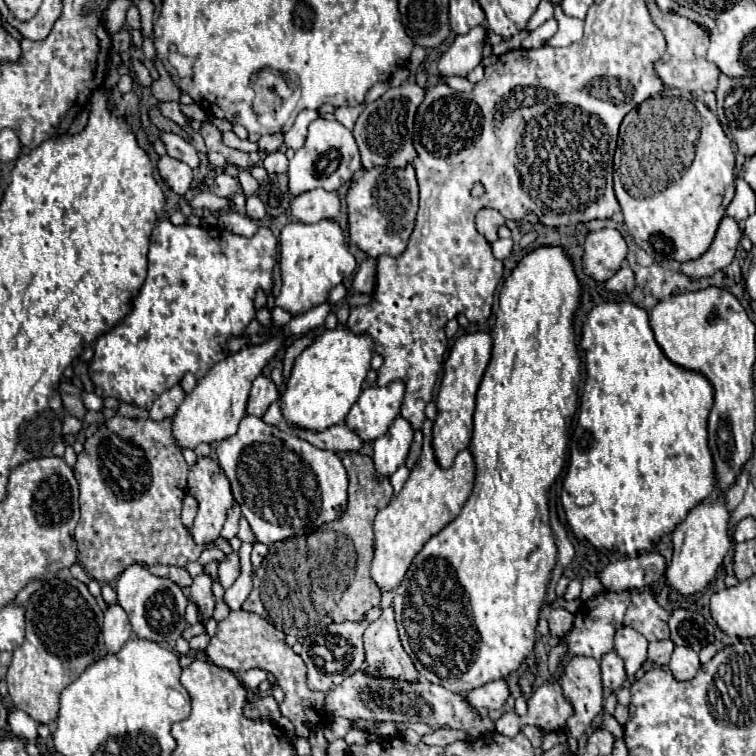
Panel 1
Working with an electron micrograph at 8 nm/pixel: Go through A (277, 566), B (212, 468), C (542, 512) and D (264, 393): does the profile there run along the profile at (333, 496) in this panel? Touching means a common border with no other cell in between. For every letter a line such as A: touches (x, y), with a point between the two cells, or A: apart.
A: touches (329, 522)
B: touches (225, 475)
C: apart
D: touches (253, 415)

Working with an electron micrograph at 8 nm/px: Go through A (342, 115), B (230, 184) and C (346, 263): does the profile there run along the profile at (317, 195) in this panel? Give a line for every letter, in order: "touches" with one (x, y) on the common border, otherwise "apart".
A: apart
B: apart
C: touches (312, 222)

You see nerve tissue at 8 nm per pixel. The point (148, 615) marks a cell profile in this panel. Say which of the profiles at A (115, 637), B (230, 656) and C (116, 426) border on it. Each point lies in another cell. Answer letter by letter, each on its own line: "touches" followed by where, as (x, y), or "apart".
A: touches (127, 617)
B: apart
C: touches (125, 568)

